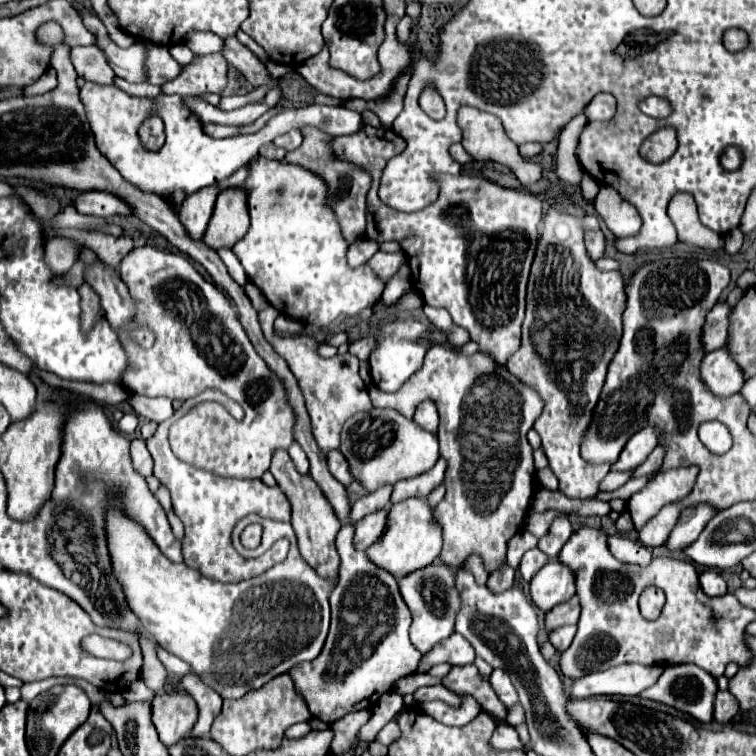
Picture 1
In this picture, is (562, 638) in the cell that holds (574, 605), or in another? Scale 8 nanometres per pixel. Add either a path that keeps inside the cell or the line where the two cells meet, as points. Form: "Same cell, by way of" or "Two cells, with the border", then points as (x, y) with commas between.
Two cells, with the border (550, 633), (553, 632), (555, 629), (561, 628), (562, 626), (567, 626), (570, 624), (577, 625)

